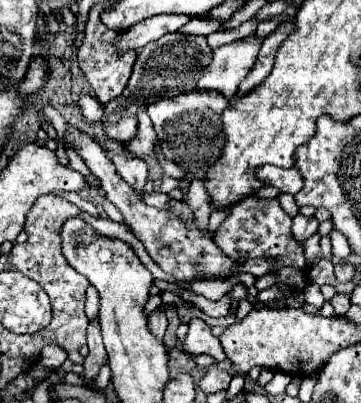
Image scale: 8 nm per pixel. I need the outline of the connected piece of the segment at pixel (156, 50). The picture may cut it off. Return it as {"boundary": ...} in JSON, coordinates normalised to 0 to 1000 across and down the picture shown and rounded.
{"boundary":[[[465,82],[427,107],[410,107],[371,156],[366,191],[343,226],[382,226],[382,275],[460,241],[465,231],[521,231],[543,221],[543,196],[565,181],[565,166],[587,151],[587,117],[571,102],[571,87],[510,87]]]}

